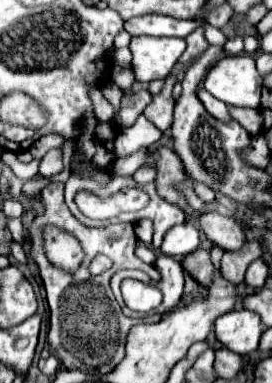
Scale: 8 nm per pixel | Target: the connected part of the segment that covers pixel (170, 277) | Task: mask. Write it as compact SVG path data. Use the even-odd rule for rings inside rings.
M162 256L157 259L155 267L161 274L159 289L163 293L163 303L157 309L153 309L149 315L169 313L173 307L179 305L183 295L183 269L179 261L175 261L171 256Z

